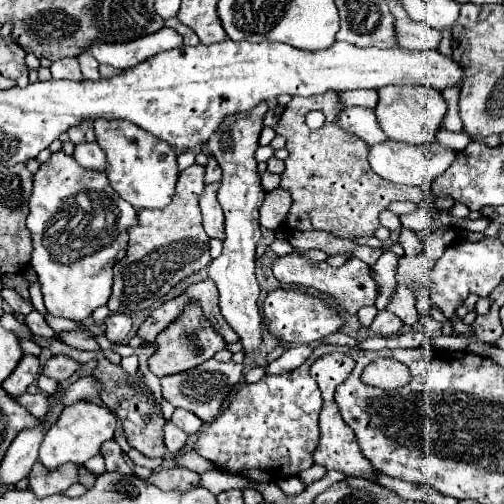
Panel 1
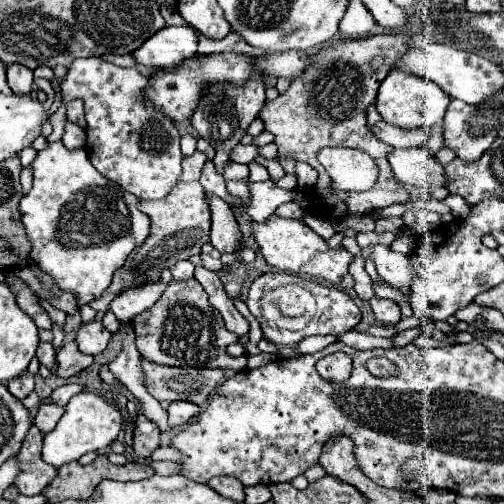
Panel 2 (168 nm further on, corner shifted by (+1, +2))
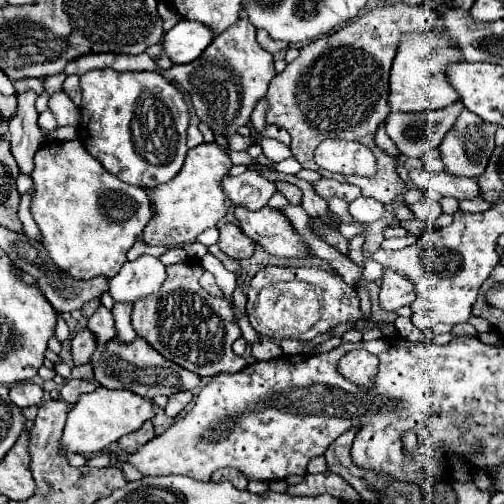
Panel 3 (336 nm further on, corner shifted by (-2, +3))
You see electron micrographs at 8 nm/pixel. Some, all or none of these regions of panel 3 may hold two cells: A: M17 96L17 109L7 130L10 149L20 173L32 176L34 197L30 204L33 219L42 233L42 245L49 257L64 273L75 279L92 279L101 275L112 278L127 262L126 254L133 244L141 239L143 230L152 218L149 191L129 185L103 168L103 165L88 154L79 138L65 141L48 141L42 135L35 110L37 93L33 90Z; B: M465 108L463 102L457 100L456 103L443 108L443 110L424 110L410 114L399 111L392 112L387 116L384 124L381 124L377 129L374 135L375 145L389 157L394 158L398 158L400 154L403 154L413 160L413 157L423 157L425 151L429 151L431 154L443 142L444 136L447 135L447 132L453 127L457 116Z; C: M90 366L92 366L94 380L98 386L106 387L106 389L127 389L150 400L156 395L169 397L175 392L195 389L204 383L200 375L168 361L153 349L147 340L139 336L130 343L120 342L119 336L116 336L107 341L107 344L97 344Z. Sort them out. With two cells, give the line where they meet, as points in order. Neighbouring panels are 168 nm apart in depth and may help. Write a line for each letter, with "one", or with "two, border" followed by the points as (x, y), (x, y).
A: two, border (46, 140), (34, 153), (32, 175)
B: two, border (384, 124), (386, 134), (400, 153)
C: one

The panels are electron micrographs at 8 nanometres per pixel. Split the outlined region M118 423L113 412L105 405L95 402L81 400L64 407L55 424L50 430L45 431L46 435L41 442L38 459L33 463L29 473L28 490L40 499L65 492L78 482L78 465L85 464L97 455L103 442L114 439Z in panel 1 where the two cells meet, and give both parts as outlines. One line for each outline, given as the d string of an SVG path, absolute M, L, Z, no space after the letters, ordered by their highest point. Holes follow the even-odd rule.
M88 400L74 402L64 407L63 413L60 414L55 424L50 430L45 431L46 435L41 442L38 459L48 470L55 470L59 465L66 463L83 465L99 453L103 442L114 439L118 423L115 414L105 405Z
M39 459L33 463L28 477L28 490L37 498L46 498L62 494L71 485L78 482L78 465L66 463L55 470L48 470Z

